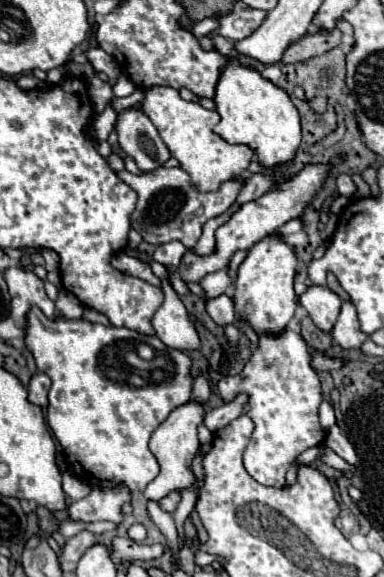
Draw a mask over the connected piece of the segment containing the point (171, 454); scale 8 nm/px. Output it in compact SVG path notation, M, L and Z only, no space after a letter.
M190 399L188 403L176 407L168 419L164 423L158 425L158 429L152 433L150 437L150 451L156 455L158 463L160 463L160 473L154 481L148 483L144 495L146 499L152 499L152 501L158 501L162 499L164 495L168 495L170 491L178 489L186 489L188 485L192 485L194 481L194 475L192 475L192 457L196 455L196 451L200 449L200 443L198 443L198 425L204 423L204 417L206 417L206 411L204 411L204 405L196 399Z

